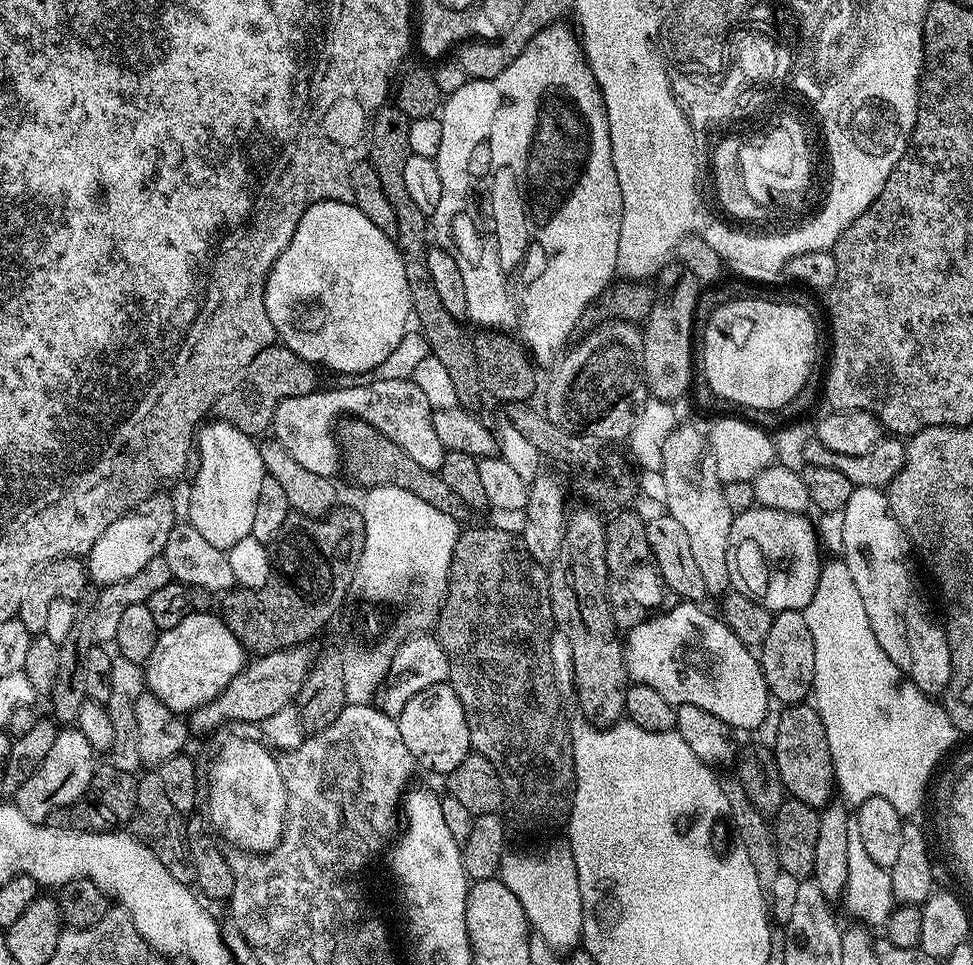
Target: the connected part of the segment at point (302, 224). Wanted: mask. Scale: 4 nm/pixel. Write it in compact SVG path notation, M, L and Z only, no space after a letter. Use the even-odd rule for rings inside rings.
M333 200L311 204L302 214L294 238L268 271L264 301L281 345L311 366L321 364L332 372L352 376L348 378L363 377L381 365L409 331L412 316L406 270L393 237L382 234L355 204Z

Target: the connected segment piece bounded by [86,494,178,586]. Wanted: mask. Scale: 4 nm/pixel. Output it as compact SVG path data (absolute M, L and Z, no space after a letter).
M160 494L149 500L143 510L129 512L127 516L118 518L118 522L110 522L102 538L98 538L98 542L94 542L94 546L88 551L86 567L89 581L96 586L107 586L126 578L134 578L134 574L138 574L138 570L142 570L146 562L163 553L166 538L177 520L178 516L172 513L171 502L164 494Z

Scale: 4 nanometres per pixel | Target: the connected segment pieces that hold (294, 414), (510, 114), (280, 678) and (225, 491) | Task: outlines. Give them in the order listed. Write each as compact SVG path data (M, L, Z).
M413 379L352 382L349 384L352 384L349 388L332 388L329 392L317 390L298 397L288 397L278 404L272 418L270 432L286 450L286 454L290 454L290 458L294 458L294 462L300 463L301 466L306 466L306 470L314 470L314 474L335 477L342 466L342 453L336 435L336 425L347 414L349 417L364 420L370 426L374 426L374 430L378 430L383 436L390 438L390 442L402 446L402 450L406 454L410 454L410 458L414 458L414 462L418 462L418 466L422 466L431 472L439 473L446 449L442 446L442 442L438 440L438 434L434 434L434 422L432 421L434 409Z
M551 24L536 32L522 54L518 54L518 58L514 58L514 62L510 62L510 66L506 66L498 78L469 79L462 90L454 90L454 94L446 97L438 113L442 122L442 147L438 150L435 162L438 178L442 178L442 199L438 201L438 210L434 210L430 218L431 235L435 243L445 248L454 262L458 262L462 283L466 285L467 319L481 324L484 327L481 329L515 338L524 345L537 365L551 365L565 351L566 345L573 339L572 331L583 318L584 311L603 294L604 287L611 282L612 276L614 280L617 275L618 234L622 230L622 190L614 174L606 106L581 41L577 33L573 29L572 33L566 24Z
M308 646L287 648L286 650L278 650L265 656L257 655L255 658L249 659L244 665L244 669L230 682L230 686L226 686L226 690L222 690L222 694L218 694L213 700L206 702L187 717L186 723L189 733L193 737L204 736L207 732L222 727L227 720L245 720L246 723L255 724L256 726L270 718L271 715L278 714L278 710L282 710L285 705L291 705L299 697L304 680L312 669L314 652L311 652L310 649L311 647Z
M213 419L208 423L198 432L201 469L191 485L192 501L188 504L186 520L210 546L227 550L234 542L242 542L242 538L252 535L258 490L266 473L257 441L251 435L226 421Z

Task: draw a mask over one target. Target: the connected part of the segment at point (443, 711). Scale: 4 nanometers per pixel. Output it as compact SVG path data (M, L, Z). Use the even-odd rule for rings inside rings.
M447 682L418 690L418 694L402 706L398 723L406 750L410 750L413 761L428 772L450 773L473 751L462 702L458 702L458 694L454 694Z

